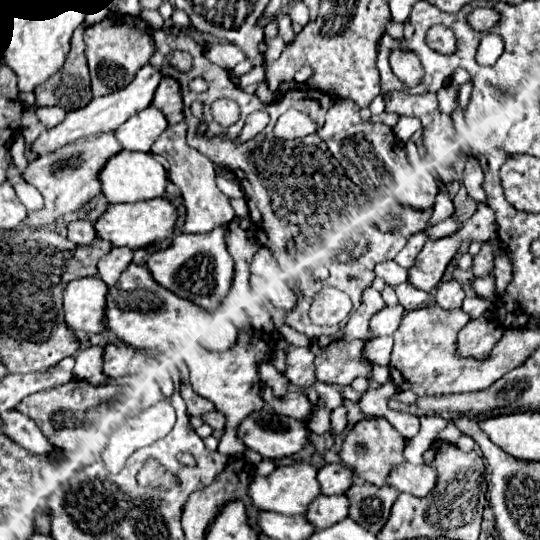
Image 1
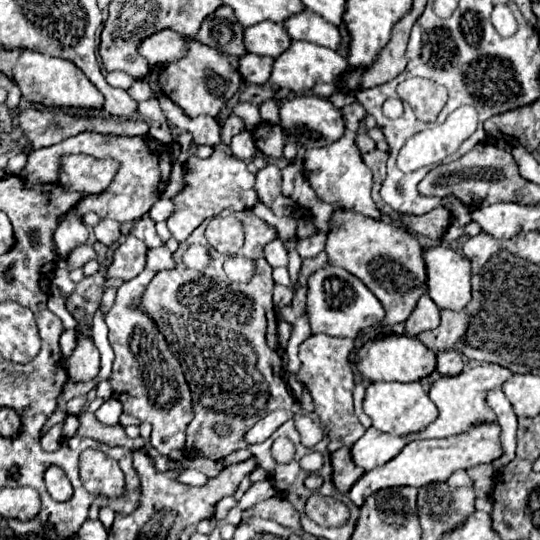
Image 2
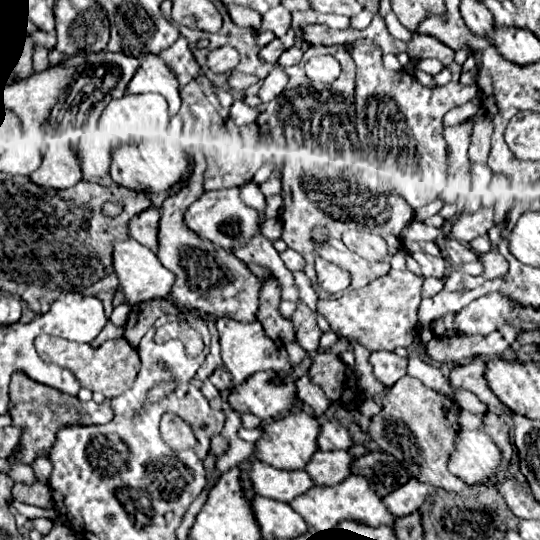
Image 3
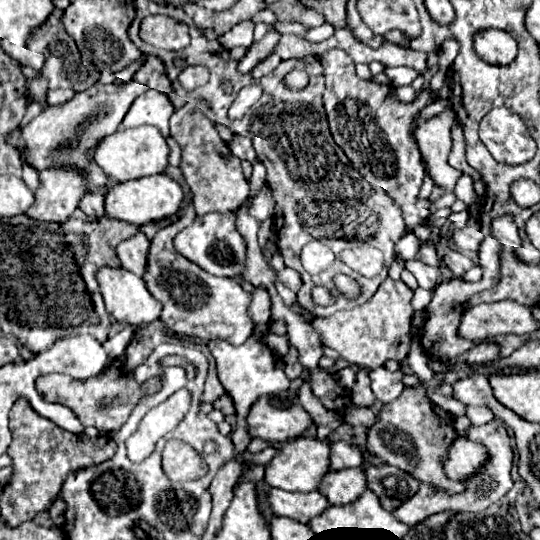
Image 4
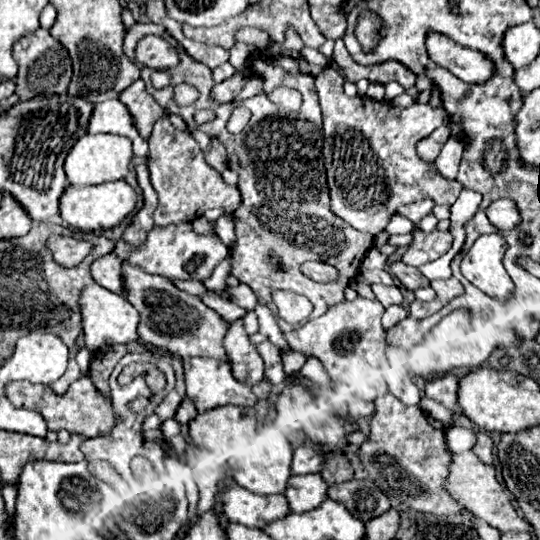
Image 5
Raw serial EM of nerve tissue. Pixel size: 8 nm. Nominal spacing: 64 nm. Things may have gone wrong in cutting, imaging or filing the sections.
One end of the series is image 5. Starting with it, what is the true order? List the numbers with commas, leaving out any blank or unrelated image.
5, 3, 4, 2, 1

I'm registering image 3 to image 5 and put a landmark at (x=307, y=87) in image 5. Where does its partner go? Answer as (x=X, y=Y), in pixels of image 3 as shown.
(x=343, y=56)

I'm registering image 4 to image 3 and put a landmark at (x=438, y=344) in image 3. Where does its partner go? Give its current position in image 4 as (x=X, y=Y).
(x=436, y=355)

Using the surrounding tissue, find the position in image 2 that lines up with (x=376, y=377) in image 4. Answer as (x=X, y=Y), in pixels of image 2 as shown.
(x=215, y=139)

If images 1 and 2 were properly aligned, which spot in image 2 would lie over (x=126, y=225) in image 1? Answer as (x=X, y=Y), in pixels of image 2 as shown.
(x=402, y=357)

